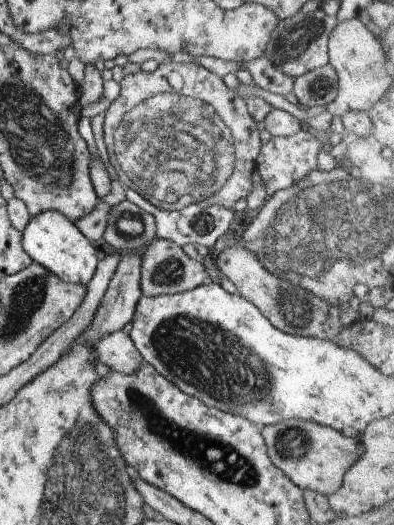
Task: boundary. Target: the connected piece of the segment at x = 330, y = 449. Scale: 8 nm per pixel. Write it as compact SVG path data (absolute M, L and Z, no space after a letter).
M287 419L259 430L270 463L298 489L322 495L335 492L346 470L359 458L362 446L358 438L349 438L332 428L299 419Z

